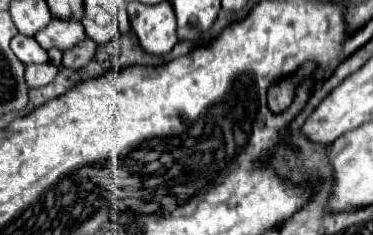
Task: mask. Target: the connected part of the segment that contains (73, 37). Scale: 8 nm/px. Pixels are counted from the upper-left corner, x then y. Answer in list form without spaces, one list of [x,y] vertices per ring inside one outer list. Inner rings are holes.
[[[52,17],[50,23],[40,33],[34,35],[34,39],[40,43],[40,47],[44,47],[44,49],[56,47],[60,51],[74,47],[84,37],[86,37],[86,33],[84,33],[84,27],[80,21],[56,19],[56,17]]]

